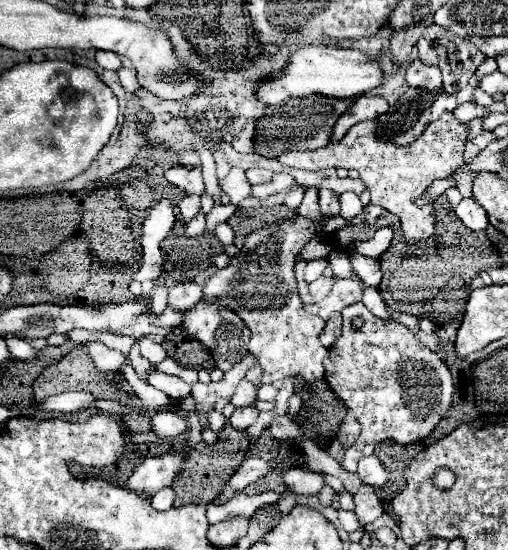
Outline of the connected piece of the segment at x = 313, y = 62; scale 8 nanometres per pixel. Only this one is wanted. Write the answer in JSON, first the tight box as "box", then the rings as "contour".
{"box":[258,45,382,105],"contour":[[[308,45],[298,49],[286,71],[270,77],[266,83],[258,87],[258,97],[260,101],[268,105],[276,105],[282,99],[294,97],[294,95],[310,95],[310,93],[320,93],[328,97],[338,97],[338,99],[350,99],[350,97],[360,97],[372,87],[382,83],[382,71],[376,63],[376,59],[368,57],[362,51],[352,51],[352,49],[334,49],[334,47],[324,47],[324,45]]]}

